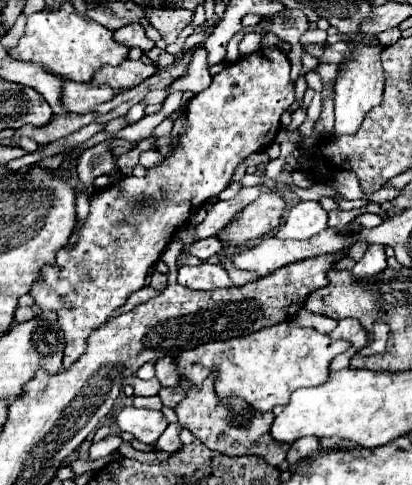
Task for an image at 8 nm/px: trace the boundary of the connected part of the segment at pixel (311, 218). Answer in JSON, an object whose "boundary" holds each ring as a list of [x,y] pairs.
{"boundary":[[[298,202],[288,212],[284,226],[276,230],[276,236],[306,240],[326,228],[328,228],[328,212],[318,202]]]}

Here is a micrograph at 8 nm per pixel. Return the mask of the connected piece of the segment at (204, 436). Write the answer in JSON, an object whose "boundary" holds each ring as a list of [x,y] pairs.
{"boundary":[[[210,376],[204,384],[202,390],[190,388],[190,382],[180,378],[178,386],[186,390],[186,398],[176,406],[178,422],[188,428],[196,438],[200,438],[210,450],[216,450],[226,456],[244,456],[244,454],[254,454],[264,458],[268,464],[278,466],[288,452],[288,444],[276,444],[270,436],[270,424],[274,422],[272,412],[256,412],[250,408],[244,400],[238,398],[226,398],[218,400],[214,394],[214,376]]]}

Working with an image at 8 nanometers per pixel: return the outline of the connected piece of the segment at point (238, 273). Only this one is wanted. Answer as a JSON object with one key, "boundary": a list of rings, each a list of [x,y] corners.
{"boundary":[[[226,268],[230,280],[234,282],[234,286],[244,286],[248,282],[254,282],[254,280],[260,280],[260,276],[254,276],[254,272],[242,272],[240,268]]]}

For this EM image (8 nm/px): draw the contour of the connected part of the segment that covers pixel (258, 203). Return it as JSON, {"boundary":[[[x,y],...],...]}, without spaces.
{"boundary":[[[264,192],[258,200],[254,200],[254,204],[248,204],[242,212],[238,212],[238,216],[218,232],[218,238],[234,244],[262,238],[280,226],[284,206],[284,196],[278,192]]]}

